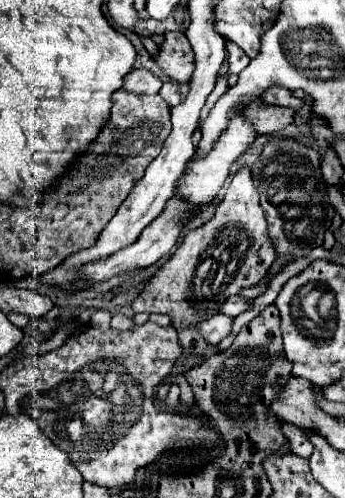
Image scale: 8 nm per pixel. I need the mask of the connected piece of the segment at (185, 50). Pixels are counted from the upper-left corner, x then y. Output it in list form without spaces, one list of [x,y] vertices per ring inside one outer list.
[[[165,35],[165,41],[159,45],[159,53],[155,63],[163,69],[165,75],[175,79],[177,83],[191,81],[193,73],[193,51],[185,35]]]

